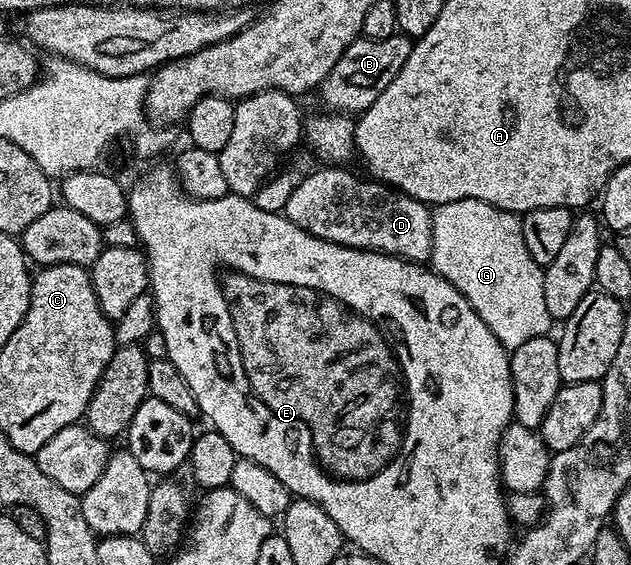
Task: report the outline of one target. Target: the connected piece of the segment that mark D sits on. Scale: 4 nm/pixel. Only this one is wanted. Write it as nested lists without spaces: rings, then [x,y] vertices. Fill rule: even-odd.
[[[326,165],[322,171],[312,171],[297,182],[296,188],[284,206],[283,215],[303,231],[314,237],[353,247],[363,251],[380,251],[384,255],[396,255],[399,259],[411,259],[413,263],[424,263],[432,257],[432,212],[429,204],[420,203],[405,191],[387,186],[371,178],[359,179],[352,171],[344,171],[340,165]]]

